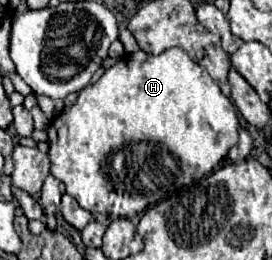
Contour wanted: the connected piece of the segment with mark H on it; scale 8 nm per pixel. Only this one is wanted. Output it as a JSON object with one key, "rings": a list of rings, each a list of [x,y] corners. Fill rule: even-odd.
{"rings":[[[169,48],[159,56],[151,56],[145,54],[141,50],[133,52],[133,54],[125,54],[121,56],[121,62],[117,62],[115,66],[111,66],[95,84],[85,86],[77,100],[71,106],[65,106],[63,112],[51,122],[49,128],[49,160],[51,160],[51,174],[61,180],[67,188],[67,192],[79,202],[81,208],[89,210],[91,214],[99,212],[99,214],[107,214],[109,218],[133,218],[141,212],[145,212],[149,206],[161,202],[163,198],[167,198],[173,190],[181,188],[181,186],[189,186],[195,180],[211,174],[211,170],[227,156],[227,150],[237,144],[239,140],[239,120],[233,108],[233,102],[221,94],[219,86],[213,82],[213,78],[207,74],[207,70],[203,70],[197,62],[193,62],[185,50],[181,48]]]}

